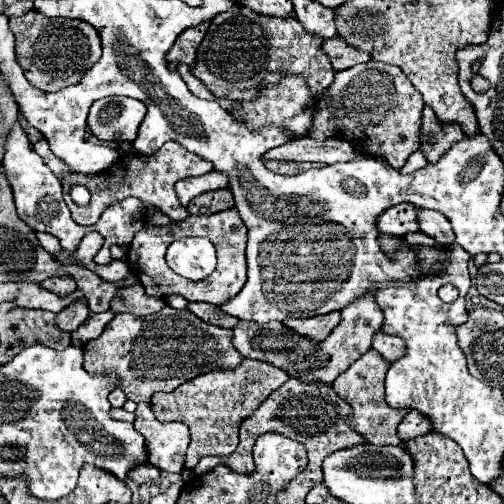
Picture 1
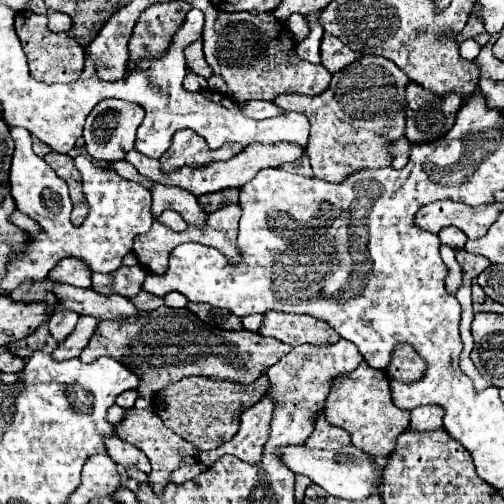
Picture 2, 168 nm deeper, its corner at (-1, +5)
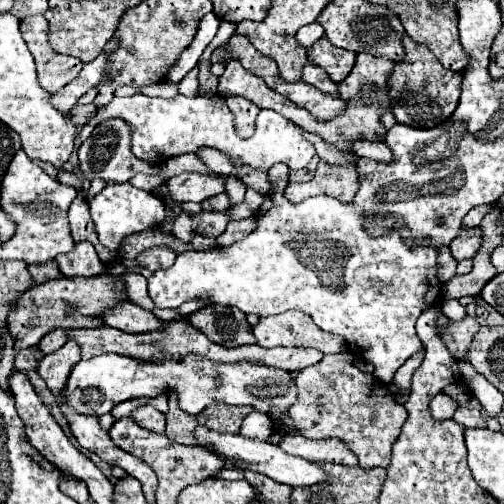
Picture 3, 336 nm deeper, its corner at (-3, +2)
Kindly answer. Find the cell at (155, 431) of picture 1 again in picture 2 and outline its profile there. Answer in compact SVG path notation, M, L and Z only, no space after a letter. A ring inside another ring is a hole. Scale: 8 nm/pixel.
M129 409L127 411L127 417L117 425L117 437L121 437L123 441L139 447L151 461L151 467L153 471L149 473L149 481L151 481L151 487L155 493L161 493L163 487L167 485L169 481L169 475L171 471L175 471L177 467L181 465L187 465L187 463L197 463L197 455L199 451L189 445L183 437L175 435L169 427L163 425L163 421L155 415L153 409Z

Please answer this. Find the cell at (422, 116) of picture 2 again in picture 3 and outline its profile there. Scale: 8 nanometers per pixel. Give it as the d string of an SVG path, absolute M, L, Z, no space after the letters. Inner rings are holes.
M403 34L401 44L405 50L405 60L395 62L395 70L391 72L391 76L387 80L393 114L399 124L407 124L407 126L415 126L415 128L437 126L439 122L447 120L459 104L461 74L443 68L427 46L417 44L407 34Z

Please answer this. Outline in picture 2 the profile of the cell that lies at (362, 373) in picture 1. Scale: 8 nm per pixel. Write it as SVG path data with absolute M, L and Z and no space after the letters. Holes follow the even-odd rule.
M361 361L355 371L343 373L333 381L327 395L325 417L331 425L343 427L351 435L355 447L377 457L387 457L395 449L397 437L409 427L409 411L393 407L387 373L369 367L365 361Z

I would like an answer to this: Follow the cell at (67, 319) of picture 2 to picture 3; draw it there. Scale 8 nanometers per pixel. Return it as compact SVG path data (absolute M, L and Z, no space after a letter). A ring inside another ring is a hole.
M59 328L59 330L53 330L53 332L49 332L37 346L41 348L41 352L43 354L51 354L51 352L55 352L55 350L59 350L63 344L67 342L67 336L65 336L65 330L63 328Z

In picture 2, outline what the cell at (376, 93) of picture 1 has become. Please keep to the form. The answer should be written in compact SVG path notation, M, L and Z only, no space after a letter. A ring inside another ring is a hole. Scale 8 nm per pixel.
M365 55L349 67L333 73L331 85L317 97L307 95L281 95L275 103L285 111L297 111L307 115L311 123L307 155L311 159L313 175L331 183L339 183L349 175L349 171L359 171L359 167L389 167L393 163L393 155L389 153L389 145L401 137L405 137L405 89L409 85L409 77L393 65L393 61L385 57Z

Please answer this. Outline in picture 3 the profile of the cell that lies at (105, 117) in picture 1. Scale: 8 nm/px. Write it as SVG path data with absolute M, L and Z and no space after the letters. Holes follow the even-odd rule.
M107 120L103 124L99 124L91 138L87 142L81 144L79 148L79 168L85 176L85 180L95 180L101 178L107 184L125 184L129 182L129 178L133 178L135 174L161 174L161 168L157 164L151 162L143 162L139 158L135 158L131 154L131 130L125 122L121 120Z

